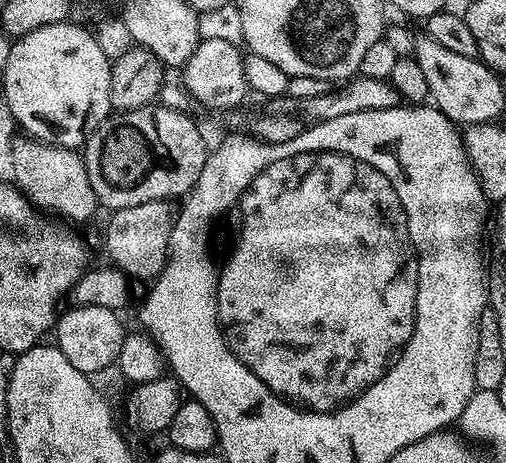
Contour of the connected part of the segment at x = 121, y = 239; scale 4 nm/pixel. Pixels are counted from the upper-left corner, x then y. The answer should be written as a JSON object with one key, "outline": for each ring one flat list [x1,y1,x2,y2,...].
{"outline":[[157,200,156,202,140,202,140,206,128,206,116,208,109,213,110,221,106,224,106,252,111,256,113,267,121,269,127,277,135,281,153,281,164,270,166,257,170,251,170,239,176,219,175,205,169,200]]}

